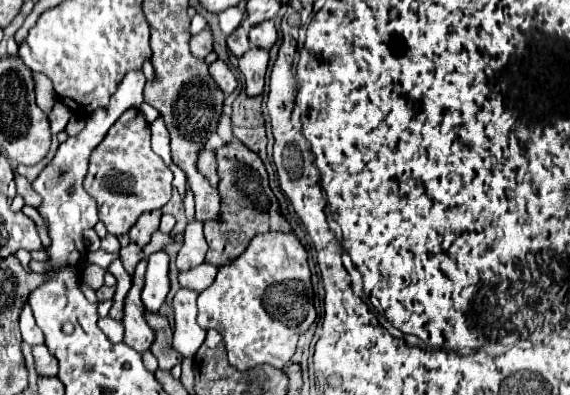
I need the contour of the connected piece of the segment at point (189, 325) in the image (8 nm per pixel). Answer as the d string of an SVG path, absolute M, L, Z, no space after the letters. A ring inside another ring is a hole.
M179 289L173 297L175 327L173 327L173 349L183 357L195 357L197 349L205 341L205 329L195 321L197 293L191 289Z

